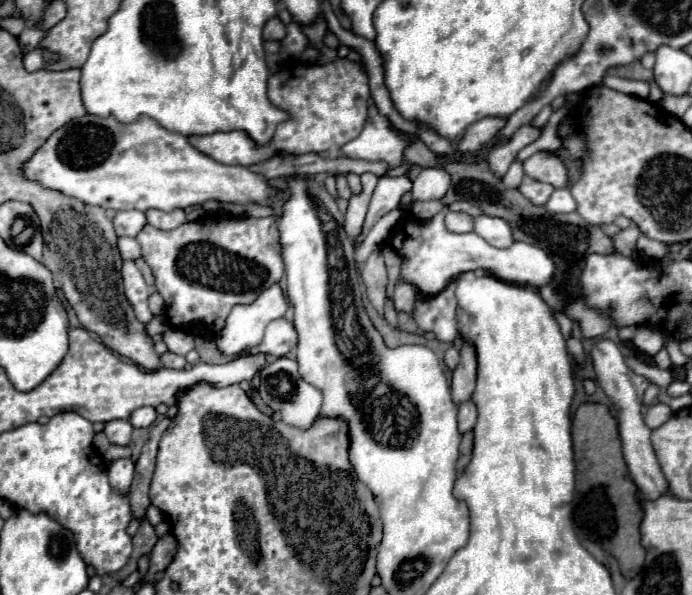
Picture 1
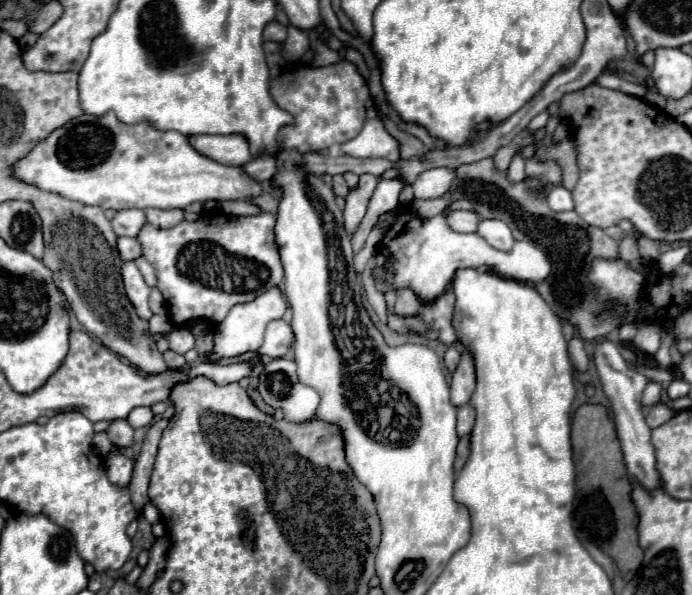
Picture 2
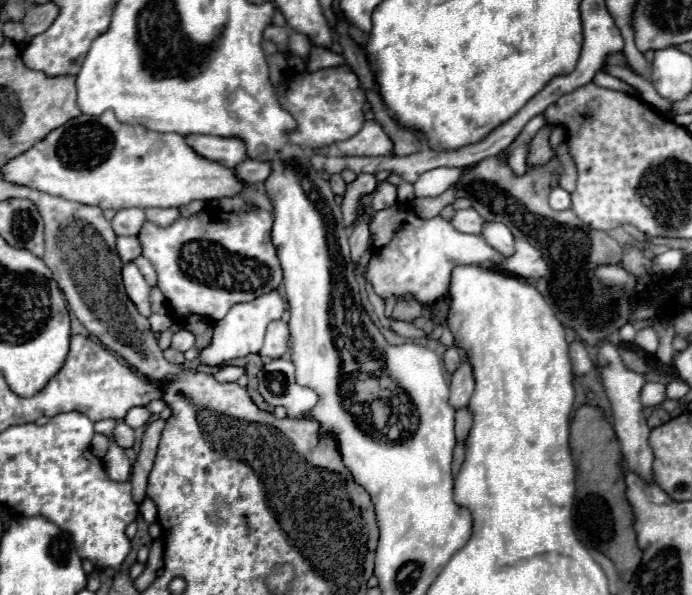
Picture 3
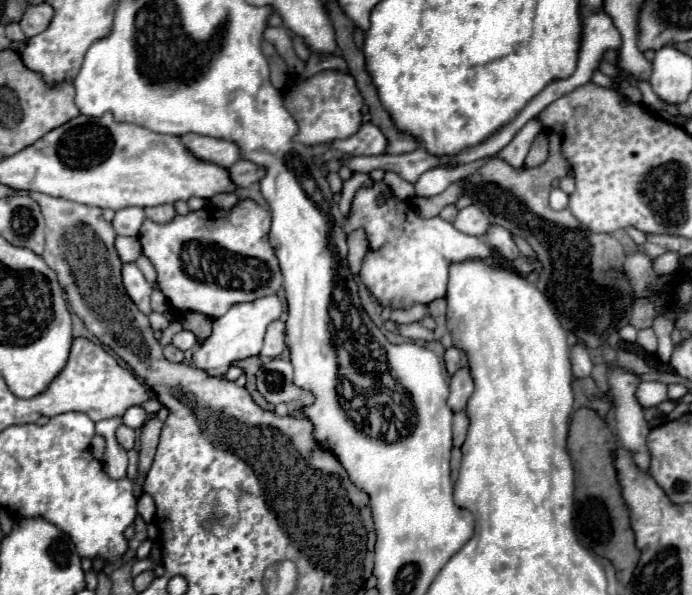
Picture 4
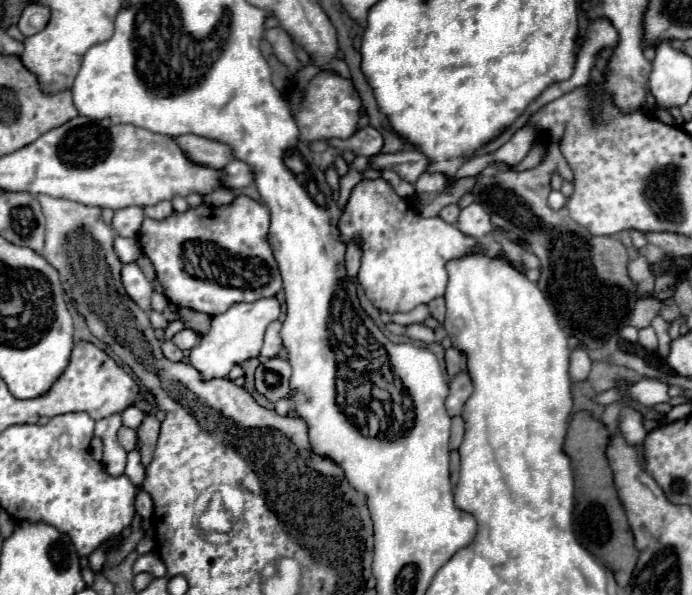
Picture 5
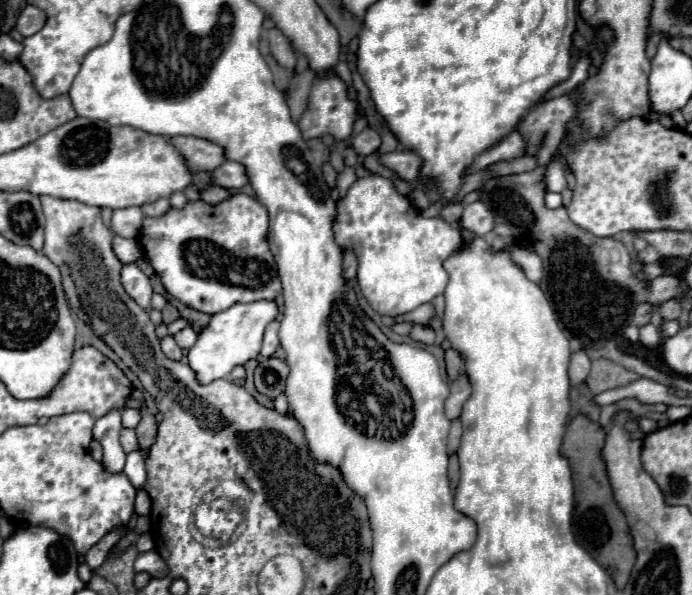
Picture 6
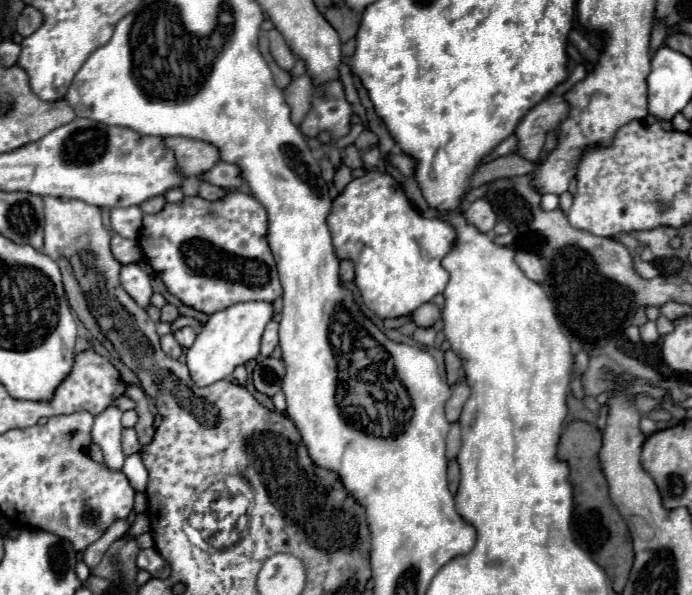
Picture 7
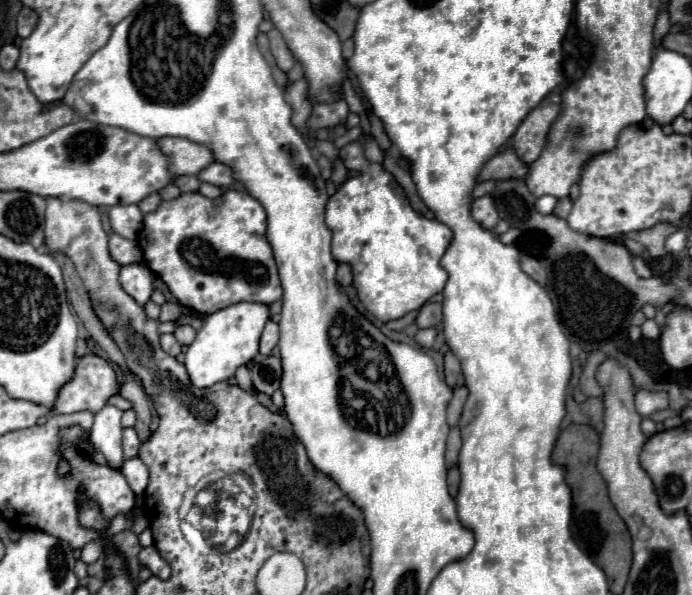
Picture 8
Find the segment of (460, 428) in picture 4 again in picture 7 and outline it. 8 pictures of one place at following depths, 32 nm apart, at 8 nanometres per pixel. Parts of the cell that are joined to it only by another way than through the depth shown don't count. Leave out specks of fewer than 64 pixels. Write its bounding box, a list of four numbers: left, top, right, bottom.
[446,422,460,460]

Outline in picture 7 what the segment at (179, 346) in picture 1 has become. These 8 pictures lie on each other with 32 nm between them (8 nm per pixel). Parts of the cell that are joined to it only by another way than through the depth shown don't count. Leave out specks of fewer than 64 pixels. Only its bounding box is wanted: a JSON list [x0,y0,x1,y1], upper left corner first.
[174,328,196,348]

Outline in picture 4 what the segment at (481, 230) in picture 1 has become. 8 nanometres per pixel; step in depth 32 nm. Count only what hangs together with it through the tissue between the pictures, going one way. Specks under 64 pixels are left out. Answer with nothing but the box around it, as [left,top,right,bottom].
[486,224,518,260]

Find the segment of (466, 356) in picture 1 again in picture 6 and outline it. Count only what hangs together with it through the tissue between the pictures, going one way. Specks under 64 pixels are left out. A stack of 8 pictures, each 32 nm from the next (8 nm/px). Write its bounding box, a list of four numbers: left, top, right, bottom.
[446,376,472,420]

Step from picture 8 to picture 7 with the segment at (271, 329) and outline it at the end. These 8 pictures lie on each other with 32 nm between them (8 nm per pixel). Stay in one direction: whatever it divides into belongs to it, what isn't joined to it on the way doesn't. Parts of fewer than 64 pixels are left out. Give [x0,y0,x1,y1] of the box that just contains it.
[260,320,278,356]

